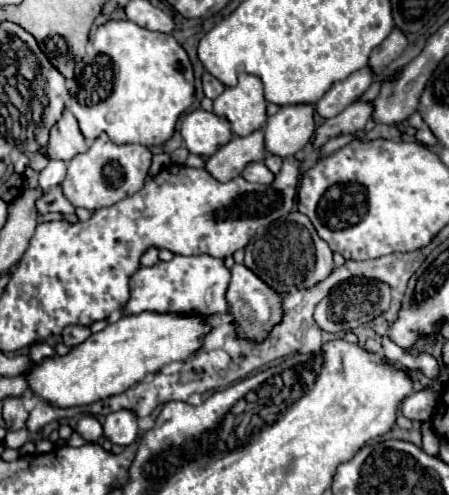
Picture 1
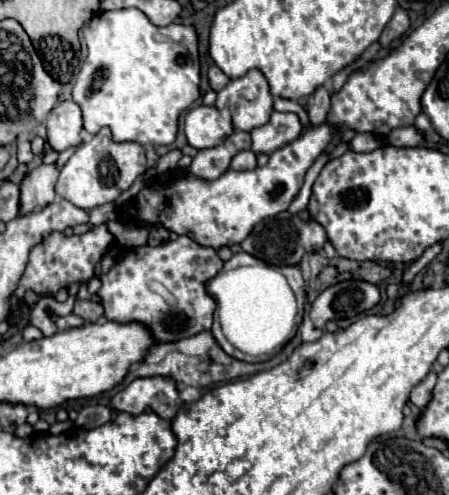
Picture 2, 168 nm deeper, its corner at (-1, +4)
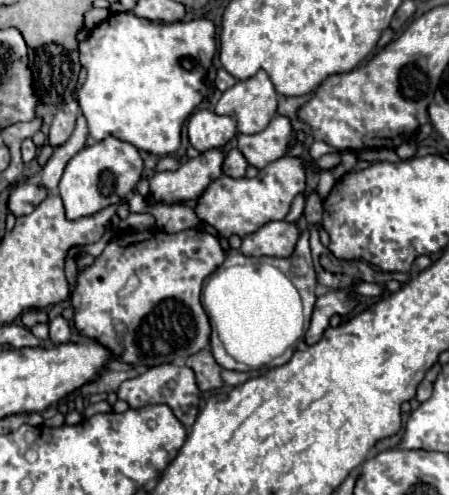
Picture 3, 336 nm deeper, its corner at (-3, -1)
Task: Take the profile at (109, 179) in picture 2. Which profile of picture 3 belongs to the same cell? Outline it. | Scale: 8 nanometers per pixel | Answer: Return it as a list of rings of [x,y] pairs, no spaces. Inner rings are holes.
[[[108,136],[102,142],[96,142],[94,146],[86,146],[66,164],[58,186],[60,198],[66,208],[66,218],[76,220],[82,216],[92,216],[106,206],[118,204],[126,194],[134,190],[136,182],[142,176],[142,170],[144,164],[138,154],[138,148],[124,140]]]

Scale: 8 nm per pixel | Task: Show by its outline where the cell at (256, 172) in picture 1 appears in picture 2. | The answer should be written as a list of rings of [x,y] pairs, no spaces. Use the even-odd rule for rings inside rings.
[[[242,151],[232,159],[230,169],[234,171],[248,171],[248,169],[256,169],[256,153],[252,151]]]

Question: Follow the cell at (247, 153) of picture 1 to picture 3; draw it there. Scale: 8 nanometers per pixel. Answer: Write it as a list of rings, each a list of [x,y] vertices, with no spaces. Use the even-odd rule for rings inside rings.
[[[206,150],[200,156],[184,162],[174,172],[156,172],[150,178],[148,196],[158,204],[180,204],[202,196],[204,188],[222,176],[224,154],[220,150]]]

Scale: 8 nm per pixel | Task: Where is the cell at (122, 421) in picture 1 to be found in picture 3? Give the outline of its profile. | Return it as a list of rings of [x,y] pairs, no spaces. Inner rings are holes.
[[[162,364],[156,368],[148,368],[140,376],[122,382],[118,388],[118,398],[126,400],[130,404],[130,408],[142,408],[146,404],[160,404],[160,402],[168,404],[174,410],[174,414],[182,420],[182,424],[190,428],[198,416],[200,390],[198,390],[192,368],[178,366],[178,364]]]

